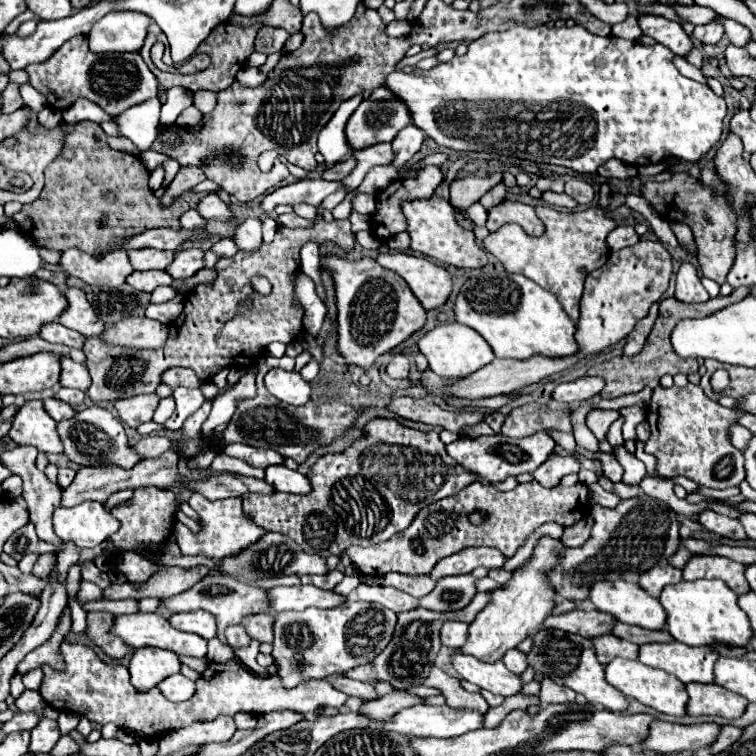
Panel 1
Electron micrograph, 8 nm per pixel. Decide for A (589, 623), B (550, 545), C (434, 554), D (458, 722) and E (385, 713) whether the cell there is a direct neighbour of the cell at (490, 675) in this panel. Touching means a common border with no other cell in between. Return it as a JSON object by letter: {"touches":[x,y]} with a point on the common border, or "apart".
{"A":"apart","B":{"touches":[477,657]},"C":"apart","D":"apart","E":"apart"}

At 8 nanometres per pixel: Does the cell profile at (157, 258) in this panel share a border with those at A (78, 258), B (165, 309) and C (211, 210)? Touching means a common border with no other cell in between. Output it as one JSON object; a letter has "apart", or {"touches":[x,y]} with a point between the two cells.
{"A":{"touches":[129,261]},"B":"apart","C":"apart"}

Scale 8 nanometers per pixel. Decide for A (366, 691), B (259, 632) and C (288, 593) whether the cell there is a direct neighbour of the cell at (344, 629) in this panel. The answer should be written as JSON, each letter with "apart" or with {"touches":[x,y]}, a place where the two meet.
{"A":{"touches":[335,673]},"B":{"touches":[273,627]},"C":{"touches":[311,606]}}

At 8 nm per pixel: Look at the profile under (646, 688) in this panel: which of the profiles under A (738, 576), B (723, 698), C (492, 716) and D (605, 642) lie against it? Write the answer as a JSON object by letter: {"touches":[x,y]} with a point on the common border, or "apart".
{"A":"apart","B":{"touches":[687,699]},"C":"apart","D":{"touches":[620,657]}}

